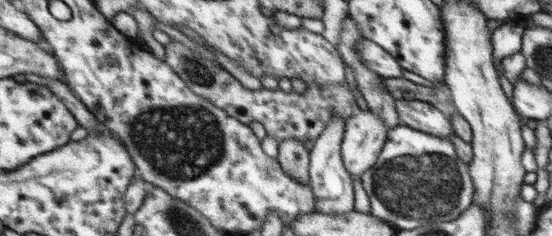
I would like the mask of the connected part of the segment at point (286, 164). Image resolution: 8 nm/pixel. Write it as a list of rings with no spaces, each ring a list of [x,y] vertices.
[[[286,139],[279,144],[279,162],[300,183],[310,184],[311,151],[299,139]]]

